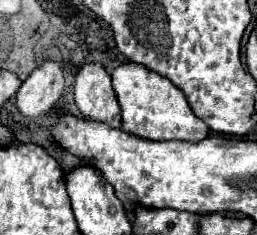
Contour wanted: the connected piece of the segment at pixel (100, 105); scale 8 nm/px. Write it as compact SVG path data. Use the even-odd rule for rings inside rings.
M92 62L80 68L74 82L74 100L86 120L96 120L110 128L122 126L120 106L102 64Z

